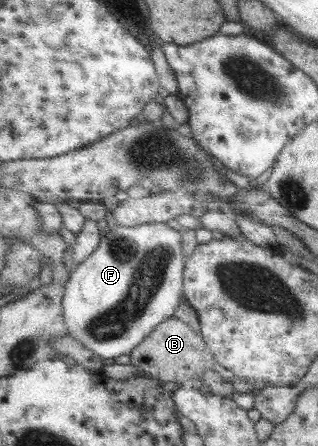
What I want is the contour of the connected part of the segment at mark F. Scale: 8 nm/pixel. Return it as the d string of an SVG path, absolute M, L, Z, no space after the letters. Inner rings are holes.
M163 223L116 226L107 229L99 247L70 273L63 307L68 333L103 359L130 354L159 324L174 315L181 302L182 275L186 256L182 248L182 232Z

